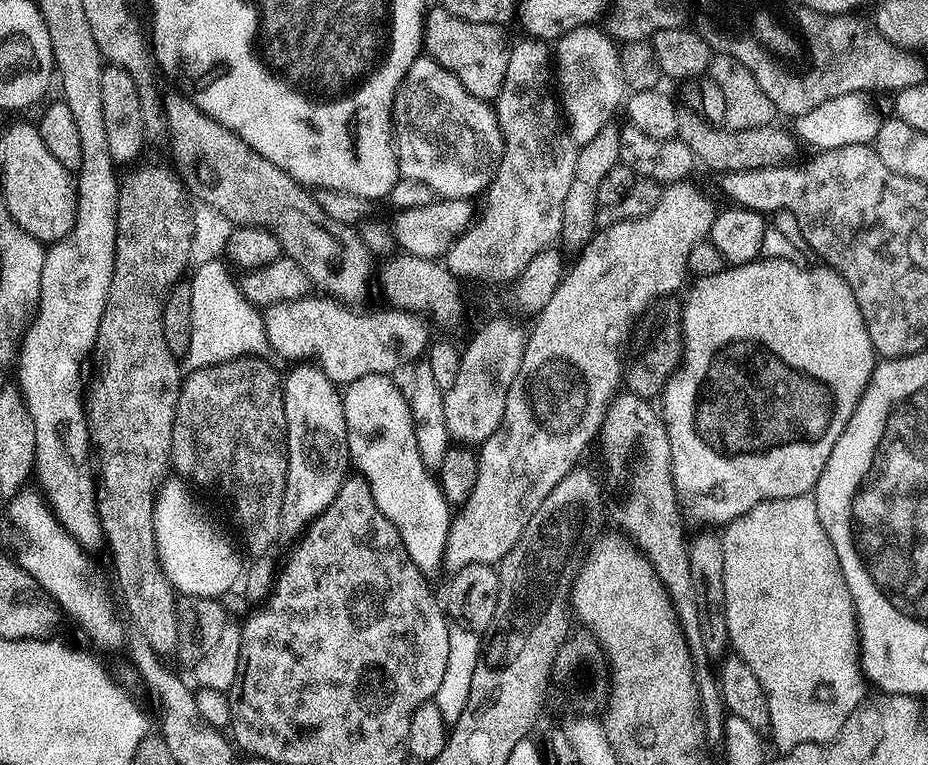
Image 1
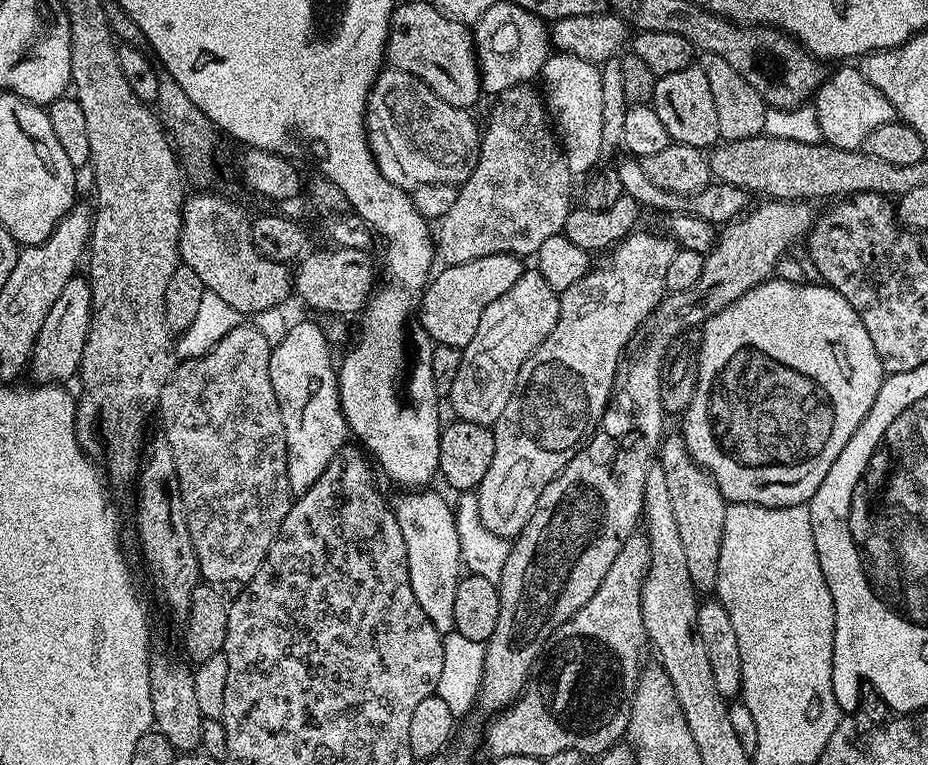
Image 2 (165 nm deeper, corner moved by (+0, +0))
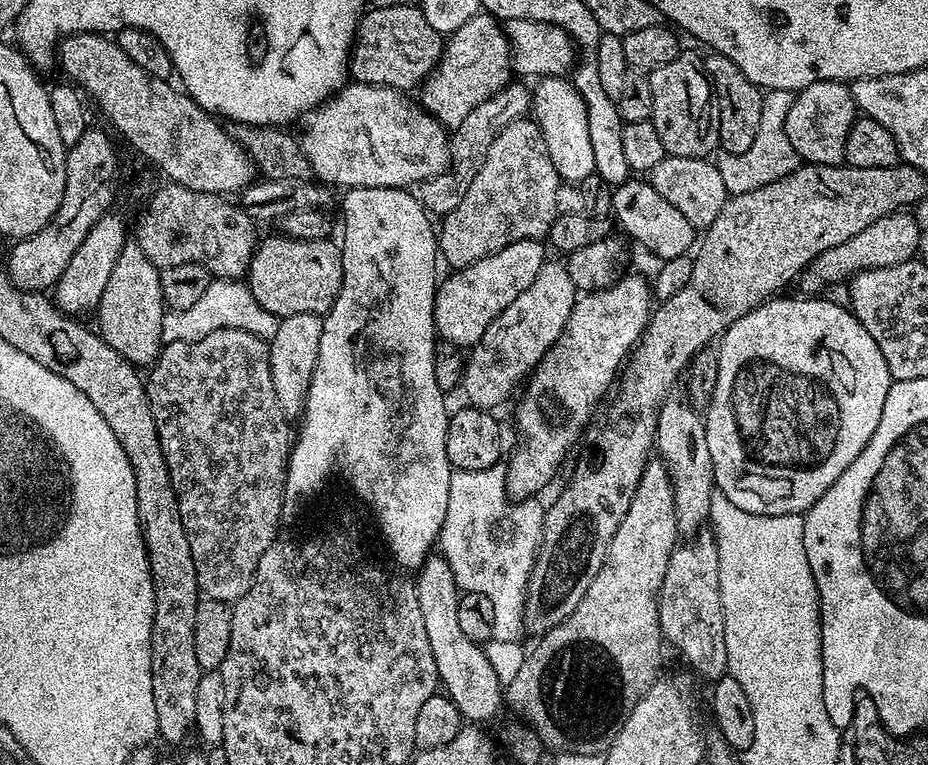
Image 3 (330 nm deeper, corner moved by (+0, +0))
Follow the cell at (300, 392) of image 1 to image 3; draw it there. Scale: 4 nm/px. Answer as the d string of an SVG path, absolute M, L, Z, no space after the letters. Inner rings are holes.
M314 314L283 317L268 345L270 378L274 378L274 394L278 394L278 406L282 406L282 414L289 422L299 421L304 415L310 378L318 362L318 346L322 343L323 325L323 319Z

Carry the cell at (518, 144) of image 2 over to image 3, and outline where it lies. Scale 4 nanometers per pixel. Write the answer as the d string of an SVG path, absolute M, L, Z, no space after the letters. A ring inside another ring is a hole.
M532 118L515 120L486 150L486 158L474 174L474 182L470 182L470 190L466 190L466 198L450 210L438 224L438 252L449 265L449 269L465 268L514 242L523 240L540 240L547 237L552 220L558 215L556 208L556 191L562 187L560 176L555 172L550 160L550 153L543 140L542 130Z

